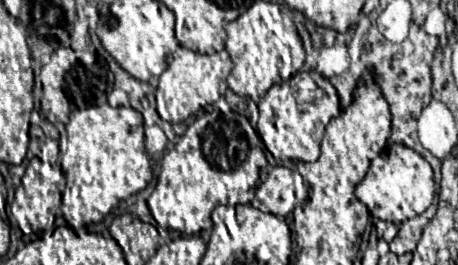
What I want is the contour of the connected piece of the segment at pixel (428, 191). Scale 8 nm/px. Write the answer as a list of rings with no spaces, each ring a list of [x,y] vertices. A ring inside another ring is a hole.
[[[402,144],[386,146],[380,156],[376,156],[370,164],[368,174],[354,190],[356,198],[364,202],[374,218],[386,222],[404,222],[416,214],[422,214],[434,198],[434,176],[430,164],[412,148],[404,148]]]

